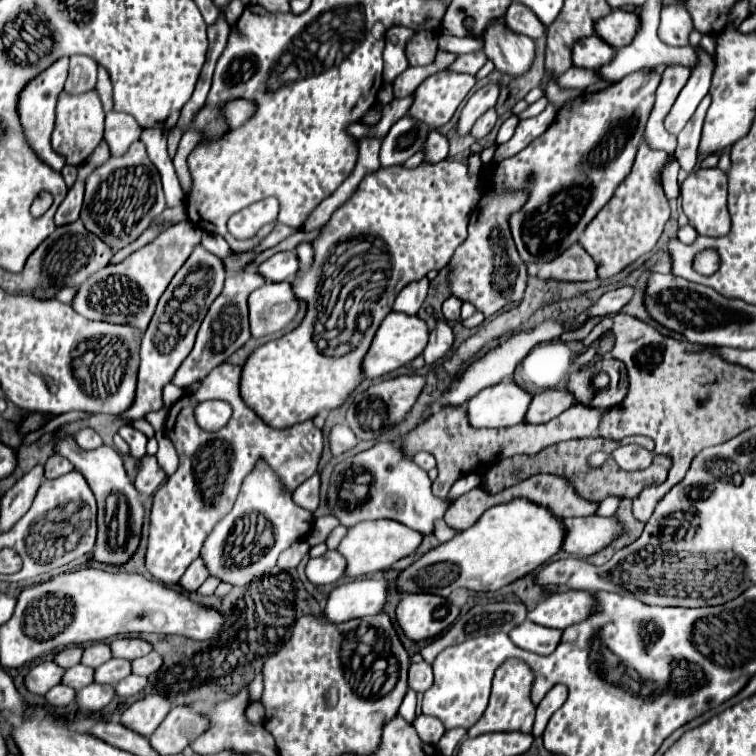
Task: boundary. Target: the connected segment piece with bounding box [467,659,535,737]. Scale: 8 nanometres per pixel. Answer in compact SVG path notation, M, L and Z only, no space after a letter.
M507 659L495 671L491 701L485 715L467 731L467 735L477 737L493 731L531 731L535 717L535 705L531 703L531 687L533 687L531 667L527 663L521 663L521 659Z

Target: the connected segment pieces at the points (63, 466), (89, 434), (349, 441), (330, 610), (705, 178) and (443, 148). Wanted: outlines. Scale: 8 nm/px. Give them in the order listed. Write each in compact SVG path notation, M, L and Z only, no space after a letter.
M53 455L53 457L47 461L47 465L45 465L45 477L47 477L47 479L57 479L57 477L61 477L61 475L73 471L73 469L75 469L75 467L69 463L69 459L65 459L65 457L61 457L61 455Z
M83 429L83 431L79 431L75 439L77 439L79 447L81 447L81 449L85 449L85 451L91 451L91 449L97 449L97 447L101 447L101 445L103 445L101 437L99 437L93 429Z
M335 425L331 431L329 431L329 449L331 453L337 457L337 455L343 455L345 451L353 449L357 443L353 431L347 427L347 425Z
M355 579L335 587L329 593L323 617L329 623L345 623L351 619L377 615L387 597L385 579Z
M719 167L713 169L697 169L681 183L681 201L683 211L689 217L691 225L699 235L707 237L723 237L731 229L731 219L727 211L727 173Z
M433 129L427 137L423 151L425 151L425 161L431 161L431 163L443 161L449 153L449 141L445 135L441 135L437 129Z

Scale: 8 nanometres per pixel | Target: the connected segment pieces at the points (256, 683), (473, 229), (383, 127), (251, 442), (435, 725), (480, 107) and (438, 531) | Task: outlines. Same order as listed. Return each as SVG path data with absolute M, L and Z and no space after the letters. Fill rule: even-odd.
M258 673L254 680L249 684L249 704L253 703L256 700L259 700L263 692L263 673Z
M485 191L479 201L475 213L469 221L469 237L463 245L457 247L449 267L451 267L451 293L463 301L471 301L477 309L491 317L503 305L521 301L525 283L527 283L527 267L519 257L511 231L509 231L509 215L523 207L525 191L517 195L493 195L493 191Z
M413 95L403 97L403 99L393 99L389 105L385 105L381 121L377 123L377 127L373 127L373 135L375 137L379 137L379 135L383 137L385 131L389 131L389 127L409 111L411 103L413 103Z
M217 365L201 381L197 391L185 393L171 405L165 419L165 437L173 443L179 455L179 469L155 493L145 557L147 571L163 585L177 585L185 569L199 557L209 531L213 531L213 527L233 509L243 479L253 471L259 459L275 471L281 485L289 491L295 491L305 479L317 473L323 451L323 435L313 421L297 423L287 429L269 427L241 401L239 379L239 365ZM209 399L227 401L233 407L229 423L215 433L203 431L195 421L195 407Z
M417 715L413 727L417 729L417 733L421 735L421 739L423 739L425 743L433 743L433 745L435 745L435 743L441 739L441 735L445 733L445 727L443 727L443 723L441 723L439 719L435 719L435 717L425 717L425 715Z
M487 83L475 95L471 95L459 117L459 135L467 135L473 123L483 115L483 111L491 109L497 103L497 97L499 97L497 83Z
M443 519L435 522L434 535L437 539L439 539L439 541L441 541L441 543L449 541L449 539L451 539L455 533L457 533L457 530L448 527Z

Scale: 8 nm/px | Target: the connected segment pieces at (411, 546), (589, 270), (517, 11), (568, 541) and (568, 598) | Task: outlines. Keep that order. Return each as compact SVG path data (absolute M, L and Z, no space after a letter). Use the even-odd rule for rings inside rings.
M391 519L361 521L361 523L353 525L351 529L347 529L347 535L339 543L337 551L347 561L345 575L347 577L361 577L361 575L371 575L375 571L389 569L399 559L415 553L421 539L423 539L423 535L419 531L413 531L413 529L409 529L409 527L405 527L405 525L397 523L397 521L391 521Z
M575 243L569 251L563 251L561 257L551 263L543 263L539 277L557 281L593 281L597 279L597 265L593 263L593 257L579 243Z
M513 1L509 5L509 11L505 13L505 19L509 23L509 27L515 31L515 33L521 33L521 35L527 35L531 39L539 39L545 35L545 25L537 19L537 15L533 15L529 11L529 7L525 7L523 3L517 3Z
M573 517L563 519L565 539L563 551L575 557L589 557L609 545L615 537L623 533L621 525L613 517Z
M569 589L559 591L545 601L541 601L533 611L527 613L527 619L553 629L565 629L573 623L583 621L593 607L593 595L589 591Z

